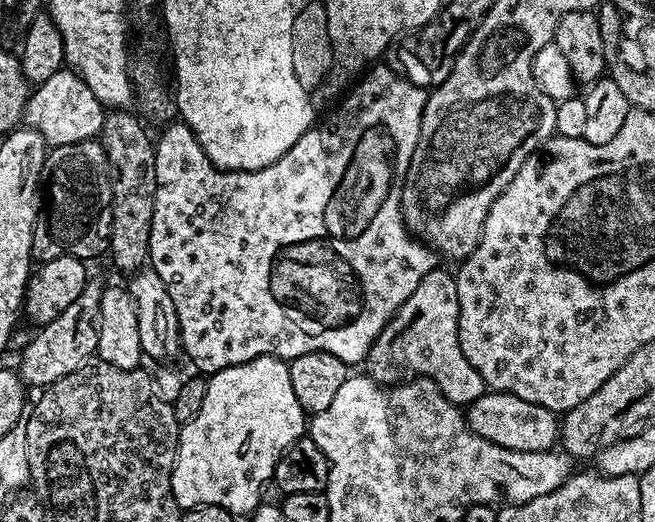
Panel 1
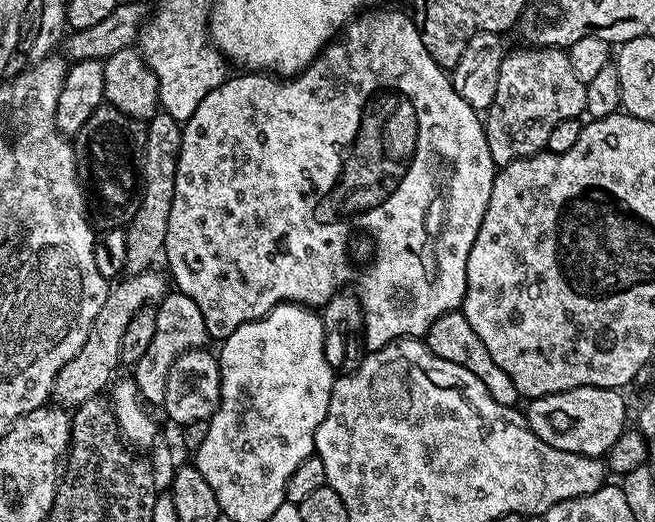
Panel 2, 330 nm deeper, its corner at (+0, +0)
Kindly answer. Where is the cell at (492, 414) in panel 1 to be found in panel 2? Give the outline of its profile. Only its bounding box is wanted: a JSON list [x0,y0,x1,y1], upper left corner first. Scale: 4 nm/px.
[526,386,628,457]

